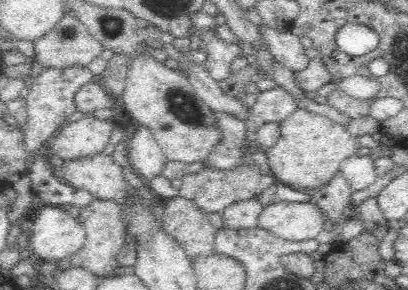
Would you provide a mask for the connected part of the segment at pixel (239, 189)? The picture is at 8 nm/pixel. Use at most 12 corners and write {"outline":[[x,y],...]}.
{"outline":[[205,164],[182,176],[180,197],[211,215],[257,199],[273,183],[253,165]]}

